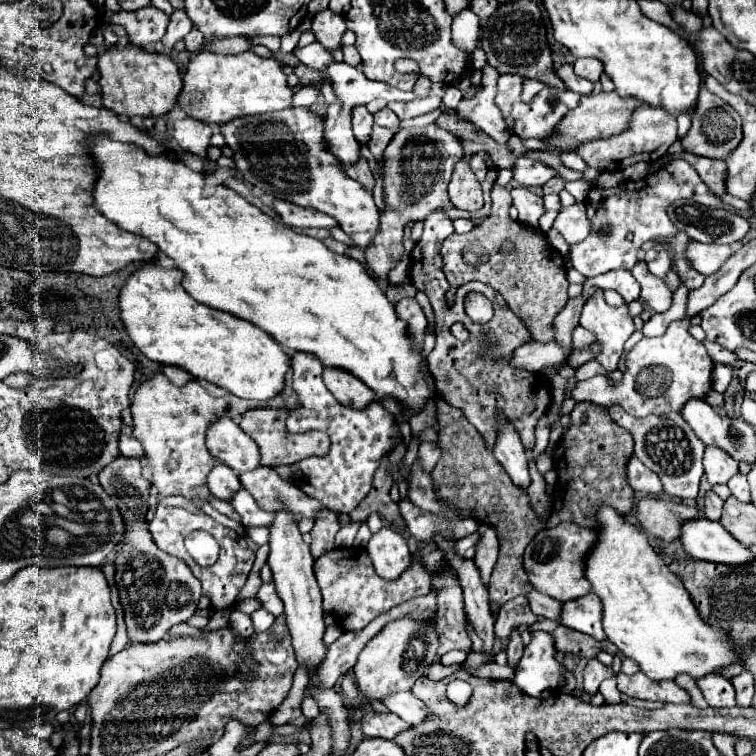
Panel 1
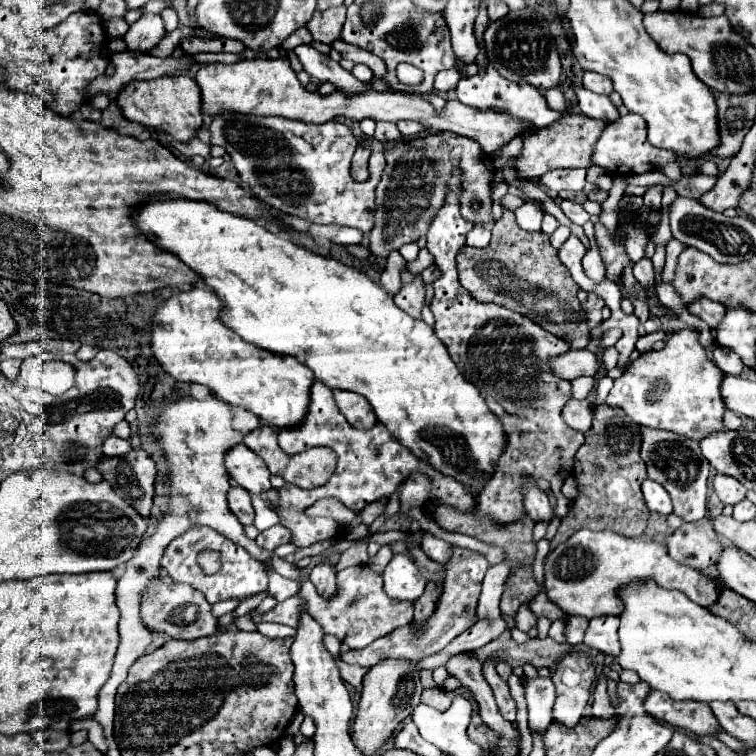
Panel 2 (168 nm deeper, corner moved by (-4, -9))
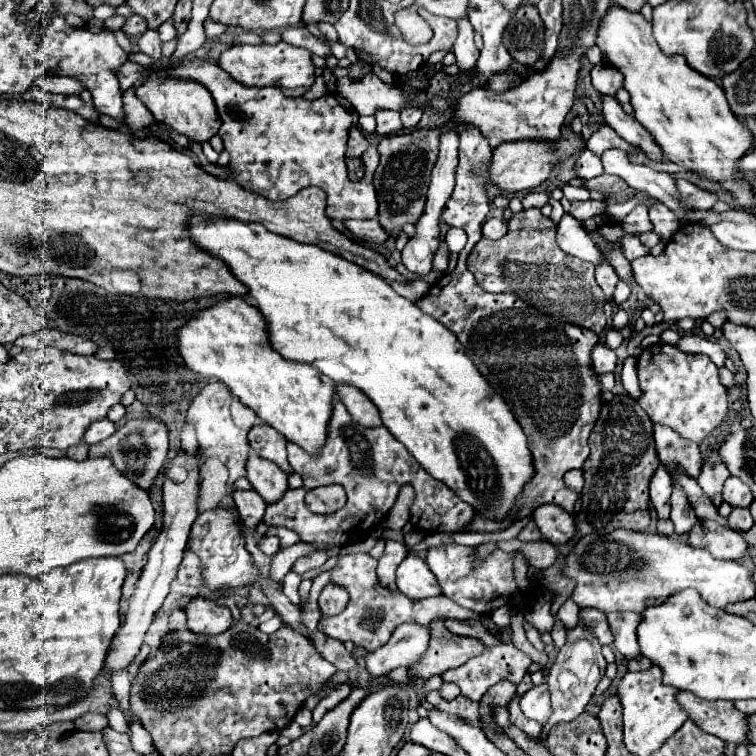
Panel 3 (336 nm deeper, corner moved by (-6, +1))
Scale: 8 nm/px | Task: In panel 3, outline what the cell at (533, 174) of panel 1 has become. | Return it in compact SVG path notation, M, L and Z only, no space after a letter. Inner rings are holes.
M584 149L584 153L578 155L578 159L574 161L574 173L578 179L592 179L604 173L602 169L602 161L600 157L596 157L596 153Z

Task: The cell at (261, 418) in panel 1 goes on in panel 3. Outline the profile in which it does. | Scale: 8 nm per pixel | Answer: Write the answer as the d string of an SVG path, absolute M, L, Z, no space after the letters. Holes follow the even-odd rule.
M268 425L252 427L248 433L248 441L256 455L276 463L286 473L292 471L292 467L288 465L288 459L286 459L286 439L280 433L276 433L272 427L268 427Z

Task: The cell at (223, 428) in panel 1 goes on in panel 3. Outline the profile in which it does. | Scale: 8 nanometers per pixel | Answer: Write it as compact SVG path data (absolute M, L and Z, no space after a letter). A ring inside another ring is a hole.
M256 453L248 455L246 477L254 485L254 491L260 493L266 503L278 501L280 493L288 489L288 475L268 459L258 457Z

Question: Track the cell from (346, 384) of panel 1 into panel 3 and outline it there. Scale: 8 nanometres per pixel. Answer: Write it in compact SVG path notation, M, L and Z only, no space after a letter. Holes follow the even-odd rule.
M336 385L336 395L346 405L348 413L352 415L352 419L356 423L360 423L364 427L382 425L376 405L372 405L372 401L368 401L368 397L364 397L364 393L360 393L360 389L352 389L352 385Z

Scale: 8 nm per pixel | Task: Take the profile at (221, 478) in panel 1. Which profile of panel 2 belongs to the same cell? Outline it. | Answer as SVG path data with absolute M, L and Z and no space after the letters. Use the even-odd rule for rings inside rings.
M238 485L230 487L228 505L230 505L230 511L238 517L238 521L242 525L252 525L254 523L254 507L250 503L250 495L248 495L246 489L242 489Z

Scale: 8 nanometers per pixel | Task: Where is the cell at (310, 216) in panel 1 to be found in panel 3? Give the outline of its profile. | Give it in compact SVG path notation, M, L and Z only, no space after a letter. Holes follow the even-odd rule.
M350 219L344 221L344 227L364 243L384 243L388 239L388 233L384 233L382 225L376 219L368 219L368 221Z

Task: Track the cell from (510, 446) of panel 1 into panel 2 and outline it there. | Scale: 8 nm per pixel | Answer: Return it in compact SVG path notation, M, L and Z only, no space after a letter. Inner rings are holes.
M524 479L524 497L526 497L526 513L534 521L550 523L554 517L554 509L548 501L548 495L536 487L534 479Z

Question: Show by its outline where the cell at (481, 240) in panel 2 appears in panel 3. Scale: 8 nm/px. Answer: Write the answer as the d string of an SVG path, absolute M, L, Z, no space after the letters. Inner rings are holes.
M507 208L503 212L503 217L498 217L498 219L488 219L486 223L484 223L484 227L482 227L482 237L486 237L486 239L500 239L500 237L504 237L504 233L508 231L506 229L506 219L511 217L512 211Z

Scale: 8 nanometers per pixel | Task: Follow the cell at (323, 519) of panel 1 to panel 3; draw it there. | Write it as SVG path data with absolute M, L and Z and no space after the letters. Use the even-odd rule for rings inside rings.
M330 581L330 583L322 589L322 593L320 593L320 597L318 597L318 605L320 605L320 611L322 611L324 615L336 615L336 613L344 611L348 599L350 599L348 591L346 591L342 585L336 585L336 583Z

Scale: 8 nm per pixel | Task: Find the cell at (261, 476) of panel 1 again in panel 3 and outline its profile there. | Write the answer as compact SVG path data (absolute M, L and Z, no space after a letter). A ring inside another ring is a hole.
M330 484L308 491L305 503L313 513L328 514L346 505L346 493L344 493L344 487Z

